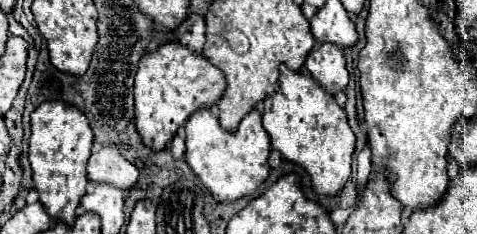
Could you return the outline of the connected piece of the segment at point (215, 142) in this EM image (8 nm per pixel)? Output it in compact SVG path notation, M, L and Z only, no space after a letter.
M198 109L194 117L186 121L184 159L218 201L228 203L254 193L258 185L268 177L270 151L270 135L262 125L262 113L258 109L248 111L236 131L226 131L220 125L214 109Z

